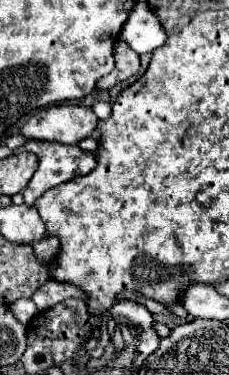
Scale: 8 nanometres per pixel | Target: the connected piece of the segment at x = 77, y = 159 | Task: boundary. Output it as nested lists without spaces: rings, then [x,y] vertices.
[[[27,140],[17,152],[33,152],[39,158],[39,168],[23,192],[27,206],[33,206],[49,188],[55,188],[73,176],[89,174],[97,164],[93,152],[47,140]]]

